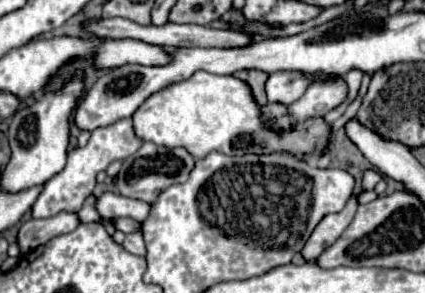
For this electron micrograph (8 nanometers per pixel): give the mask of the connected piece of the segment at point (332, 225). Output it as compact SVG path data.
M353 195L345 209L339 211L339 213L331 213L331 215L325 215L321 219L321 223L315 227L315 231L311 233L311 237L307 239L301 255L305 257L305 261L317 261L317 257L327 249L331 247L331 243L335 243L335 239L339 239L339 235L349 227L351 219L355 217L355 211L357 211L359 203L357 203L357 195Z

